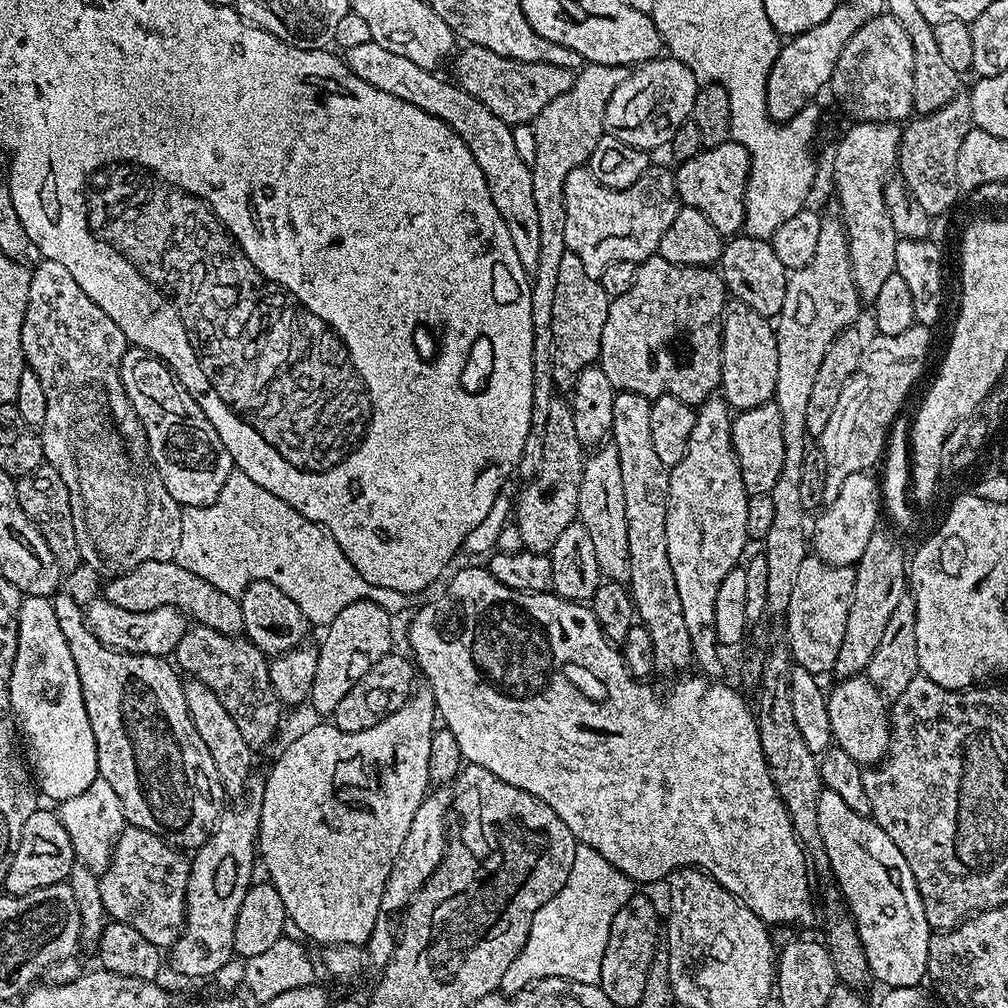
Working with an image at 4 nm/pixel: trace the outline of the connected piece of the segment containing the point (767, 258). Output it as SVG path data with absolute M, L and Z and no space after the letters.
M737 234L725 243L718 261L718 271L724 278L724 287L735 299L746 302L750 310L758 310L760 316L779 317L782 302L786 302L786 286L789 269L784 269L785 257L776 253L767 240Z

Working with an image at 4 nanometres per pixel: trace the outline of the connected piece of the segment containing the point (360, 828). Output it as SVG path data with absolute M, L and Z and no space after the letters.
M427 686L417 687L408 701L397 712L378 722L378 726L370 726L361 732L343 732L335 723L316 724L308 728L297 740L292 740L284 748L284 753L277 758L264 780L264 797L262 798L262 814L260 815L260 838L258 841L258 856L264 860L264 868L268 871L267 879L278 890L282 898L285 917L301 932L301 937L309 936L317 940L320 946L338 943L352 943L367 945L374 930L375 919L378 918L379 907L382 901L383 887L390 875L391 867L398 858L402 842L409 833L410 822L418 811L418 806L429 791L428 767L430 766L430 742L434 729L438 724L436 703L432 697L432 690Z

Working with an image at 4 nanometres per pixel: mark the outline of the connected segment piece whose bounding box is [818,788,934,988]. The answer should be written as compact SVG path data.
M824 788L818 798L818 830L822 834L824 849L828 855L828 867L835 883L840 885L844 902L851 912L858 938L862 938L862 946L866 950L866 962L873 977L881 980L888 988L914 988L928 974L928 947L934 929L926 922L926 910L922 906L922 898L918 894L918 886L914 874L910 870L910 862L902 858L902 850L894 846L890 834L878 826L871 815L863 816L855 813L842 800L841 795Z

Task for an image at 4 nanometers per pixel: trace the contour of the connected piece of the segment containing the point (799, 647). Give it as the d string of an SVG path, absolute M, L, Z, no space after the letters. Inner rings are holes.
M809 554L802 562L802 566L798 566L798 575L794 577L794 591L790 593L790 606L786 613L788 619L786 643L792 651L793 661L799 667L817 674L832 672L838 650L841 649L842 638L845 637L846 618L854 594L855 574L855 567L839 568L828 565L815 554Z

